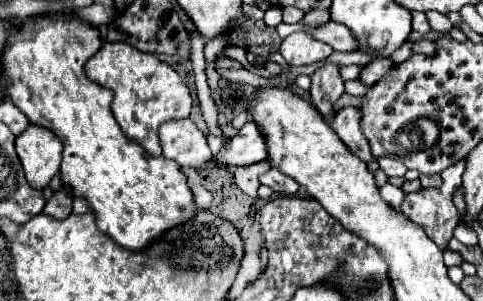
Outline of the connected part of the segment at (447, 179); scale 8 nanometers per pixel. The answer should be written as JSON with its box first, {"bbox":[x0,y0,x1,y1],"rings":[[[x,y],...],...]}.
{"bbox":[399,159,465,249],"rings":[[[465,159],[457,161],[453,167],[443,171],[443,185],[441,185],[441,189],[421,189],[419,193],[409,193],[405,197],[405,201],[403,201],[403,205],[399,207],[401,213],[405,213],[411,221],[415,221],[417,225],[421,225],[425,229],[429,239],[433,239],[439,245],[439,249],[447,247],[449,239],[453,237],[453,229],[459,223],[459,213],[457,213],[457,209],[455,209],[455,205],[451,201],[451,195],[461,185],[463,171],[465,171]]]}

